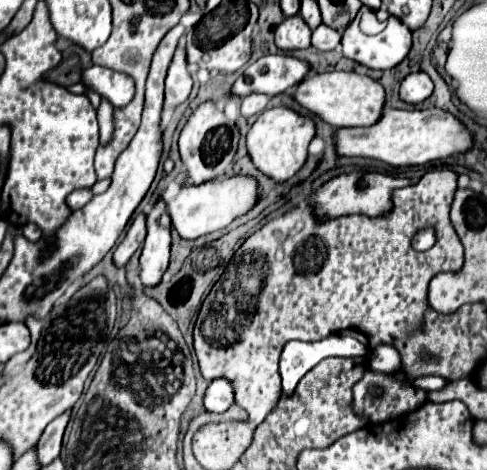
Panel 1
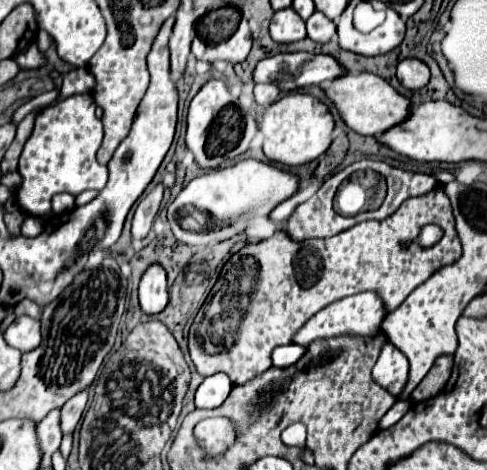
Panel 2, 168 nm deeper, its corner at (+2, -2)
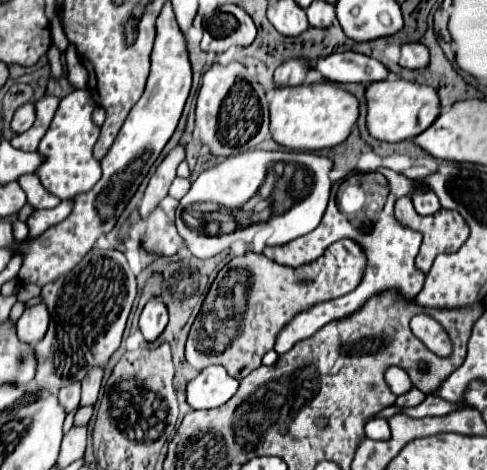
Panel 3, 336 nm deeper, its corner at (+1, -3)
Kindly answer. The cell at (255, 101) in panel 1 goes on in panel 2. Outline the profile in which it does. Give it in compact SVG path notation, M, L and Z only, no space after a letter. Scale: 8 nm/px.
M258 84L254 88L254 98L256 98L256 104L260 104L260 106L272 104L278 98L278 94L280 94L280 90L274 84Z

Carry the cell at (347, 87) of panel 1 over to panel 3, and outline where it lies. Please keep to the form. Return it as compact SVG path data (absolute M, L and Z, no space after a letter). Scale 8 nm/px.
M387 79L367 85L367 101L369 101L369 115L367 115L369 133L375 139L389 141L389 143L415 139L441 113L441 101L435 87L401 81L401 79Z

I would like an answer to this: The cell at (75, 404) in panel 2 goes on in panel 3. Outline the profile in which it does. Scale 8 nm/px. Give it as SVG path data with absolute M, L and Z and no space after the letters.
M91 367L89 373L83 377L83 393L81 393L81 405L93 405L97 401L99 389L103 379L103 367Z

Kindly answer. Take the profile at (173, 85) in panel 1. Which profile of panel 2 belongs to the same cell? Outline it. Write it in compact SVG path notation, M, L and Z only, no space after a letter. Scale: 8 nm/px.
M180 6L180 10L176 12L176 24L170 38L170 72L174 84L184 78L192 38L194 38L194 14L184 12L184 8Z

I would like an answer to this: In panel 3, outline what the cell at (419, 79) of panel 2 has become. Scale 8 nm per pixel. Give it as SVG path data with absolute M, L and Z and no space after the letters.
M405 43L401 45L399 63L409 69L423 69L429 63L429 49L423 43Z

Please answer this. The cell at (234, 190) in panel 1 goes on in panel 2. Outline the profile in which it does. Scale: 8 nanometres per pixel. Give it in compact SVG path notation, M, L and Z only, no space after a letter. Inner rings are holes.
M242 160L230 168L220 168L220 170L212 170L208 174L202 174L198 178L194 178L190 184L186 184L182 188L182 192L174 198L174 202L168 204L168 222L172 226L172 232L176 236L176 240L180 244L188 244L188 246L204 246L206 242L220 238L226 240L234 234L244 232L244 226L248 224L250 218L254 216L268 216L270 210L280 204L282 200L290 198L298 188L298 178L290 172L278 170L272 164L264 164L258 160ZM184 206L194 206L200 212L206 212L212 222L214 228L212 230L204 230L204 232L188 232L180 226L180 208Z

